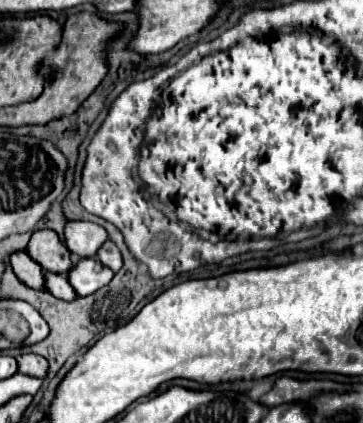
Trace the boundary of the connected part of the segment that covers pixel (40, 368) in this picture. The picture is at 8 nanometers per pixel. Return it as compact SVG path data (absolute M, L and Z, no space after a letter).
M22 354L16 358L18 360L18 372L26 374L26 376L34 376L44 380L48 374L48 360L36 354Z

